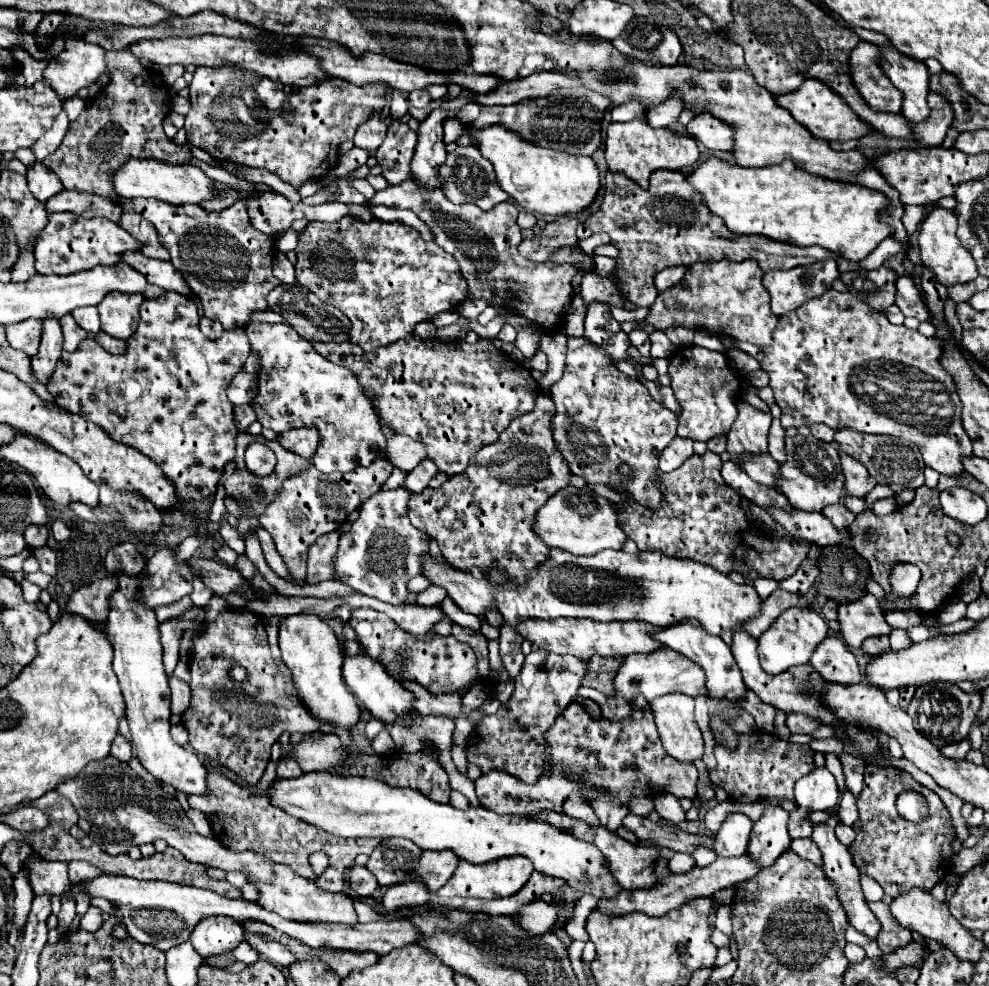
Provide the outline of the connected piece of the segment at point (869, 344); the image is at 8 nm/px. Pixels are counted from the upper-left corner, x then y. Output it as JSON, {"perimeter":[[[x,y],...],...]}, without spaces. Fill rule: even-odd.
{"perimeter":[[[828,289],[824,291],[824,295],[816,297],[816,299],[810,299],[808,303],[804,303],[802,307],[798,307],[796,311],[788,311],[786,315],[780,315],[778,319],[778,325],[776,329],[772,331],[772,343],[762,347],[762,355],[764,359],[760,361],[760,367],[770,373],[770,387],[774,391],[774,397],[776,397],[776,403],[780,405],[782,409],[782,427],[788,429],[788,427],[810,427],[814,423],[824,423],[828,427],[832,427],[834,431],[836,429],[844,429],[844,427],[850,427],[850,429],[856,429],[860,433],[880,433],[880,435],[892,435],[892,437],[900,437],[904,441],[912,441],[916,443],[918,451],[922,453],[924,457],[924,463],[932,469],[936,469],[938,473],[942,475],[950,475],[950,477],[956,477],[956,475],[962,475],[964,473],[964,467],[962,467],[962,459],[964,457],[972,457],[972,439],[968,437],[968,433],[964,431],[962,423],[960,423],[960,413],[962,413],[962,403],[956,395],[956,385],[954,385],[954,379],[952,375],[948,375],[948,371],[942,367],[940,359],[942,359],[942,345],[940,345],[940,339],[938,337],[924,337],[922,333],[918,331],[912,331],[908,327],[898,327],[898,325],[892,325],[886,315],[882,311],[876,311],[872,307],[868,307],[868,303],[856,299],[856,295],[852,293],[838,293],[834,289]]]}

